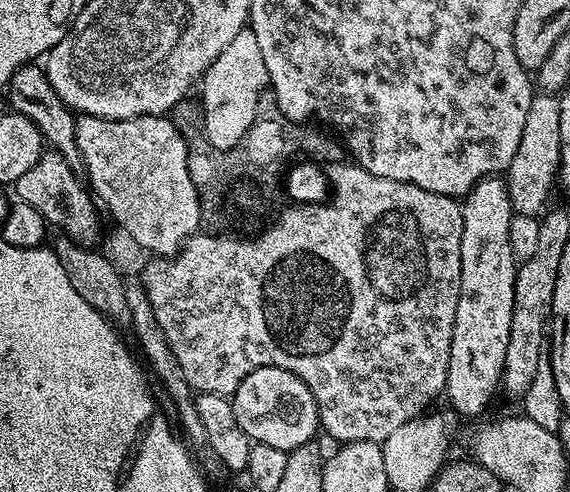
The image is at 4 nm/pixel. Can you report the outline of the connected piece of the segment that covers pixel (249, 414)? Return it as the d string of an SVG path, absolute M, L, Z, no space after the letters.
M262 367L249 373L243 378L241 385L237 385L230 401L233 417L237 417L237 425L241 425L241 429L245 429L245 433L256 443L274 445L276 449L288 452L312 442L316 438L315 431L320 430L319 410L313 393L296 375L280 367Z

